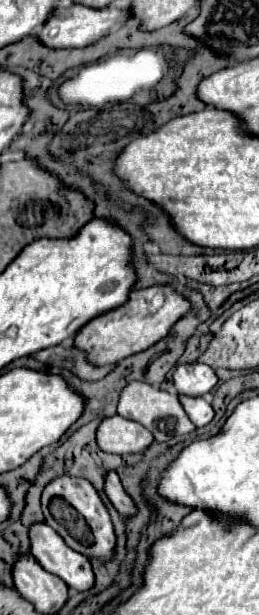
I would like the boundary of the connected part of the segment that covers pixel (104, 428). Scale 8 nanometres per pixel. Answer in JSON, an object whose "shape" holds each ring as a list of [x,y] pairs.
{"shape":[[[119,414],[103,418],[97,430],[97,444],[109,454],[139,454],[153,442],[153,436],[141,424]]]}

